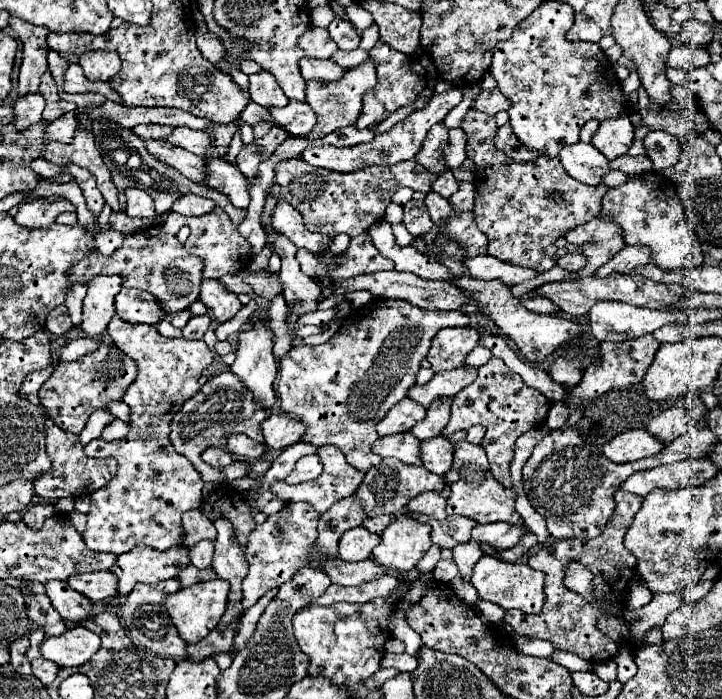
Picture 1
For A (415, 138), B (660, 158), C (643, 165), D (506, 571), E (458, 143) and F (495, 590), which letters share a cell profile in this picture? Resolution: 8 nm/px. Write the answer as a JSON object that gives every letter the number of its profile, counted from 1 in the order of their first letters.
{"A":1,"B":2,"C":3,"D":4,"E":5,"F":4}

